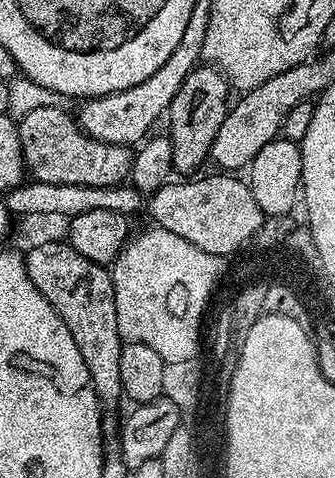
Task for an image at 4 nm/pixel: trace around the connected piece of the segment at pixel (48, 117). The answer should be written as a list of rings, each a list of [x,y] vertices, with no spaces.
[[[55,106],[39,107],[26,117],[20,118],[17,130],[23,151],[25,166],[30,178],[43,183],[75,183],[87,187],[111,187],[122,184],[133,168],[133,153],[128,145],[112,145],[90,137],[76,120],[64,113],[64,108]]]

